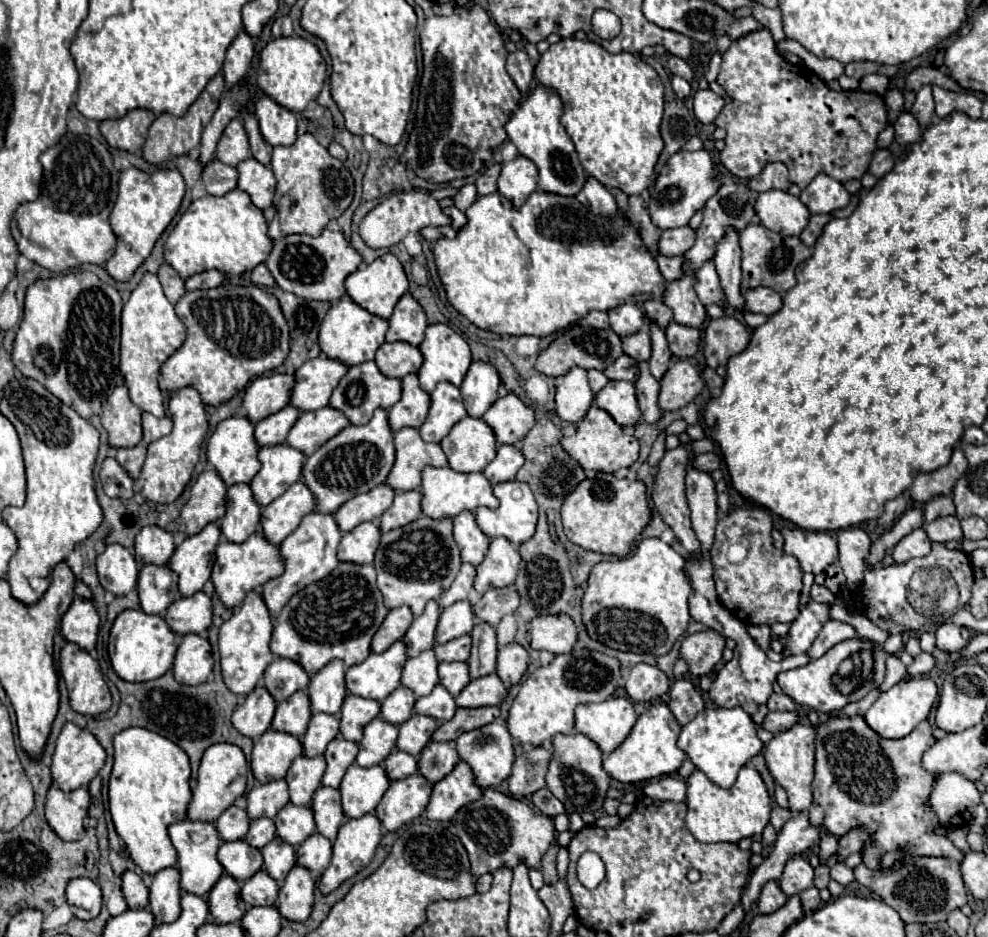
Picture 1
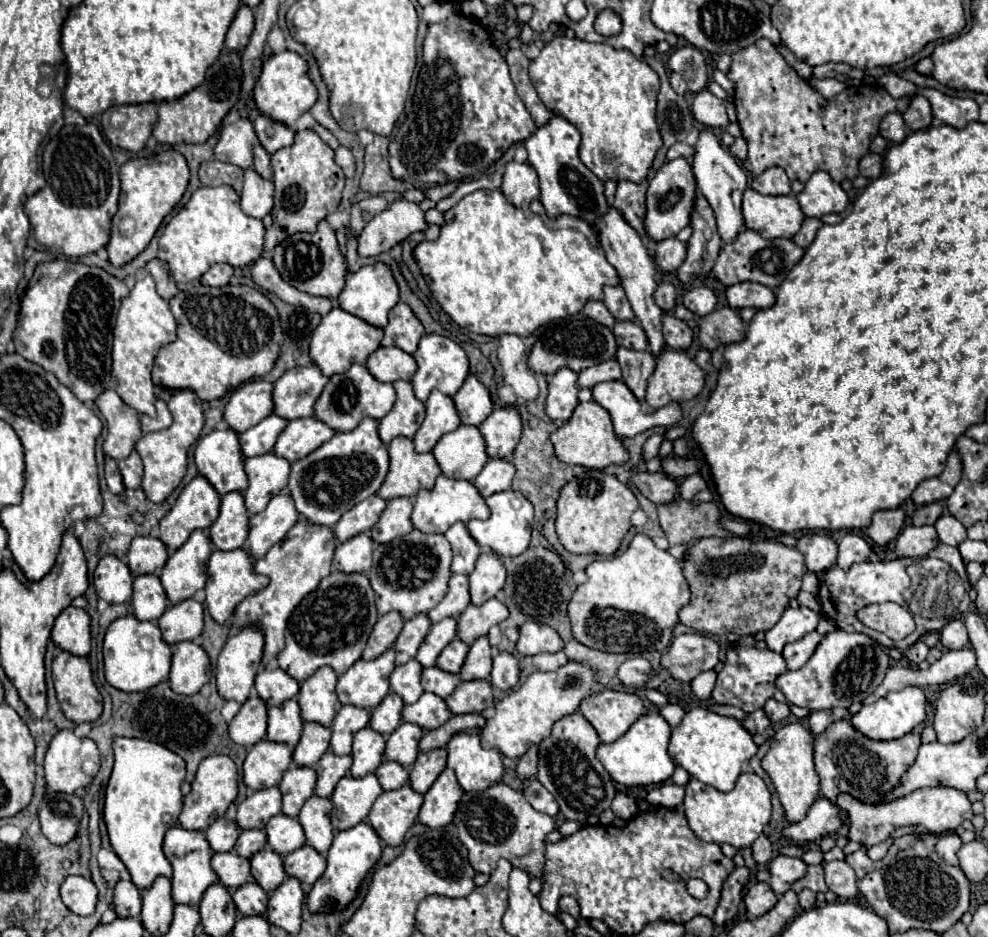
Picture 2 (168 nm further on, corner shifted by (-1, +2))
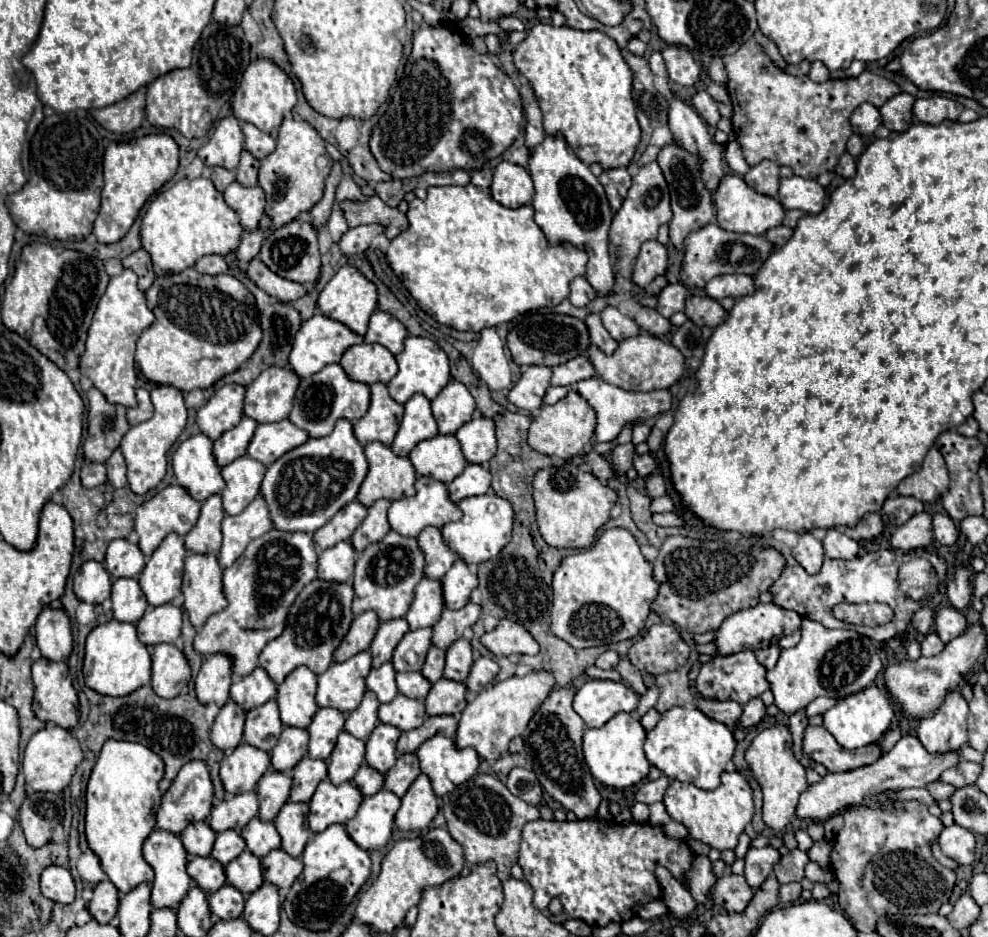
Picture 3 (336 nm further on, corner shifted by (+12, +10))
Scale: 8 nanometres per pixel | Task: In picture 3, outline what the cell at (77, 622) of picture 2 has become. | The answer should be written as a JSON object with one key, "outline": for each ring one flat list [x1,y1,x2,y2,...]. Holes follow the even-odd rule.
{"outline":[[44,608,36,620,36,646,46,660,66,660,72,652,72,630,64,610]]}

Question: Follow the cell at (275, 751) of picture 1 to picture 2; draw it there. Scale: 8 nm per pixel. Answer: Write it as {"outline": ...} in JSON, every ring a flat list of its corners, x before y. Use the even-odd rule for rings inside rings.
{"outline":[[261,740,255,744,243,764,243,780,253,790,263,790,277,786,283,772,293,762,293,748,289,744,279,744,271,740]]}

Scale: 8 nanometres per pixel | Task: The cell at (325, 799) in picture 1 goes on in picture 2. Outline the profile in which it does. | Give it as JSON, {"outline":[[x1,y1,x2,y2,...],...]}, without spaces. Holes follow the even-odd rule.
{"outline":[[311,796,299,812,299,822,305,830,307,842,317,852,327,852,333,842,333,824,331,824,331,798]]}

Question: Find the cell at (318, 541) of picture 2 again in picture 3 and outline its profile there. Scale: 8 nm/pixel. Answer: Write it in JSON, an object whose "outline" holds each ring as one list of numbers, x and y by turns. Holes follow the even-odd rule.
{"outline":[[270,530,250,542,242,556,224,572,222,590,228,606,208,618,194,638,194,650,200,656,226,654,232,658,234,676,250,674,258,666,262,648,284,632,290,604,294,604,298,592,316,578,316,566,318,552,310,534]]}

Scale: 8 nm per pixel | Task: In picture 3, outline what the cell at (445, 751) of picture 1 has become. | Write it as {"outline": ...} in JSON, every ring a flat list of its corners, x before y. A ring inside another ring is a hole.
{"outline":[[402,754,402,756,398,756,394,768,390,768,390,772,386,772,384,788,394,792,398,798,402,798,406,794,406,790,410,788,410,784,418,778,418,774,420,774,420,766,418,766,416,754]]}

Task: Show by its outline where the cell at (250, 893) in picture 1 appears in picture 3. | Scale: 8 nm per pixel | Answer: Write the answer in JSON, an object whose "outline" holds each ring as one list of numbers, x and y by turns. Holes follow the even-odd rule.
{"outline":[[224,884,220,890,208,894,206,900,208,900,210,912,220,920,238,918,244,910,244,896,230,884]]}

